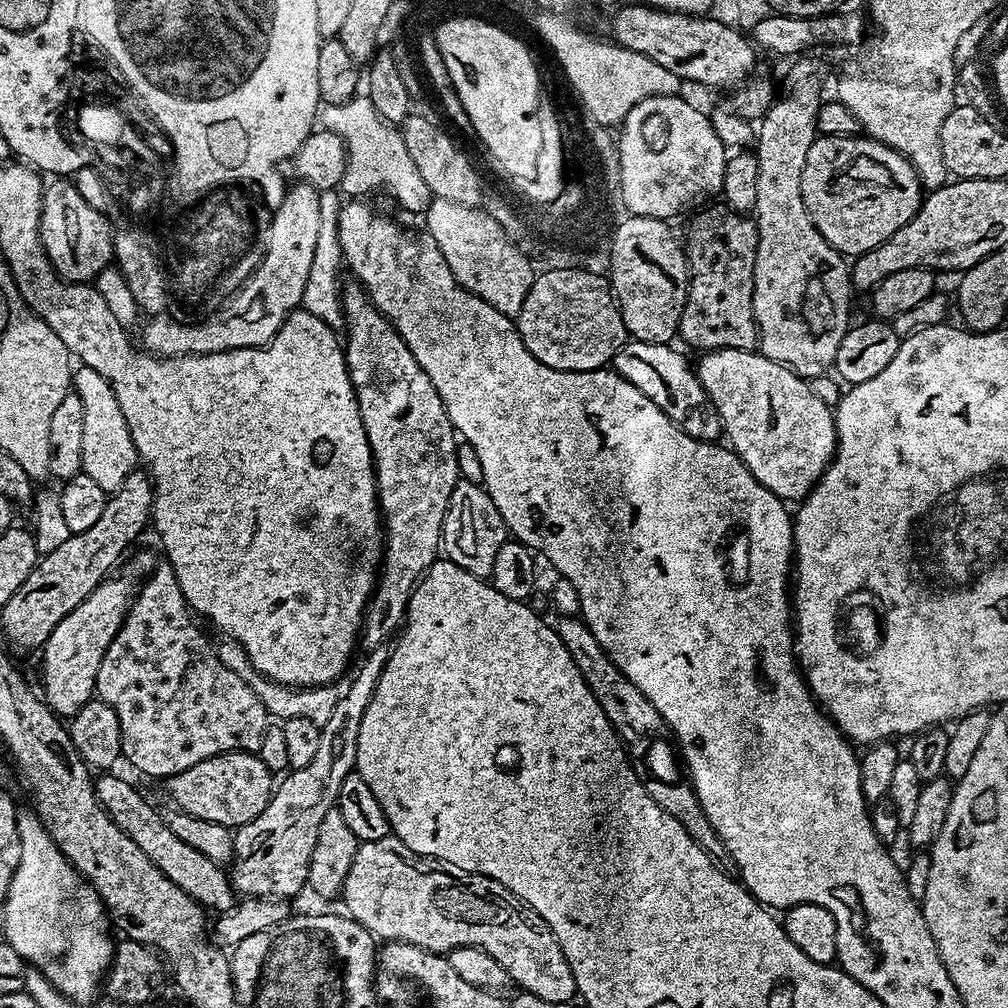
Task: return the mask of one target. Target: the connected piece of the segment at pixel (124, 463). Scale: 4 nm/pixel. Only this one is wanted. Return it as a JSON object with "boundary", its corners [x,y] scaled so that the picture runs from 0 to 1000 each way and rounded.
{"boundary":[[[79,363],[73,369],[73,389],[81,395],[83,404],[83,429],[81,430],[81,466],[105,489],[112,489],[125,478],[137,460],[135,443],[129,435],[121,403],[113,395],[113,387],[97,367]]]}

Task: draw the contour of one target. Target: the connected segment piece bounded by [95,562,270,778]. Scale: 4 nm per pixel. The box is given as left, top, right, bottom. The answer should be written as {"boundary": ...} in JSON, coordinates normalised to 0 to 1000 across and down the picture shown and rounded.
{"boundary":[[[159,558],[154,563],[138,580],[127,601],[127,612],[121,617],[113,637],[109,637],[95,670],[94,689],[117,708],[117,720],[121,724],[120,751],[127,753],[143,770],[166,772],[221,746],[257,747],[268,717],[264,700],[247,679],[218,656],[217,646],[206,640],[171,563]]]}

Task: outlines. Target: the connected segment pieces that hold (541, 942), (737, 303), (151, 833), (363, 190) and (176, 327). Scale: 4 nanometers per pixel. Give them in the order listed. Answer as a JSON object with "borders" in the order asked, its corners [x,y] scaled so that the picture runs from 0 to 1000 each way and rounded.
{"borders":[[[[386,827],[383,831],[358,836],[343,867],[340,893],[340,904],[378,934],[410,937],[424,944],[438,946],[452,940],[482,942],[482,946],[486,946],[486,950],[490,950],[490,954],[495,954],[502,961],[502,966],[506,966],[513,981],[538,990],[538,994],[554,994],[560,998],[566,988],[572,987],[569,966],[565,962],[565,954],[562,954],[562,946],[558,946],[558,938],[554,938],[554,931],[550,931],[546,919],[542,919],[540,912],[526,898],[502,883],[498,875],[460,863],[458,859],[450,859],[450,855],[415,847],[393,829]]],[[[721,204],[706,205],[695,205],[686,215],[679,234],[677,230],[679,254],[683,258],[683,299],[677,308],[673,333],[685,344],[694,345],[695,350],[721,345],[746,347],[752,341],[750,317],[746,313],[748,256],[752,252],[750,219]]],[[[111,768],[94,771],[97,796],[105,803],[107,811],[126,829],[133,831],[133,835],[137,835],[141,847],[145,847],[145,851],[149,851],[149,855],[153,855],[153,859],[157,859],[157,863],[161,863],[161,867],[165,867],[165,871],[169,871],[173,879],[177,879],[203,902],[211,901],[211,906],[217,907],[229,901],[232,897],[232,882],[227,866],[219,858],[192,843],[192,839],[185,839],[185,835],[181,835],[181,831],[177,831],[173,823],[169,823],[161,806],[159,810],[158,804],[129,775],[122,774],[119,770],[107,769]]],[[[354,93],[342,103],[321,103],[319,107],[319,123],[326,131],[333,131],[339,137],[341,148],[345,151],[343,169],[339,173],[336,189],[345,196],[361,196],[368,187],[382,187],[399,205],[405,210],[421,212],[427,204],[430,193],[427,185],[423,185],[415,165],[411,165],[411,157],[407,157],[407,149],[403,149],[401,132],[396,126],[390,125],[380,119],[371,109],[367,97],[363,93]]],[[[310,183],[291,184],[283,189],[280,200],[273,203],[266,239],[263,237],[260,242],[258,262],[245,278],[199,321],[182,321],[170,317],[167,312],[152,313],[143,325],[142,344],[146,348],[153,353],[199,353],[233,345],[260,345],[273,335],[286,313],[298,306],[308,260],[312,260],[312,244],[315,244],[317,190]]]]}

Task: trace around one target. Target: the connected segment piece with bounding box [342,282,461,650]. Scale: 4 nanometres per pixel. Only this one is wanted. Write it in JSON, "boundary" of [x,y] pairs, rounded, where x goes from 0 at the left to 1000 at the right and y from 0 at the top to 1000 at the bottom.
{"boundary":[[[356,280],[348,281],[342,281],[339,286],[341,320],[343,322],[343,330],[345,329],[345,337],[343,333],[343,340],[340,342],[341,358],[345,360],[345,374],[349,380],[349,385],[353,388],[355,407],[359,411],[359,423],[363,423],[363,435],[367,438],[369,462],[373,465],[373,494],[379,513],[379,527],[383,537],[383,543],[379,549],[379,563],[375,567],[373,581],[370,583],[368,591],[365,592],[365,602],[361,604],[361,618],[357,621],[357,630],[355,632],[356,642],[364,645],[382,640],[385,637],[383,635],[385,633],[387,635],[397,625],[405,607],[407,589],[412,585],[413,579],[417,576],[421,567],[438,551],[438,537],[437,531],[438,530],[438,522],[442,514],[446,490],[450,486],[453,476],[457,475],[457,471],[454,454],[452,453],[454,430],[449,425],[446,415],[442,411],[442,403],[438,403],[438,395],[435,395],[435,387],[431,387],[431,379],[427,379],[423,367],[419,367],[419,363],[415,363],[415,355],[411,355],[411,351],[407,351],[407,343],[403,343],[403,339],[397,334],[393,324],[369,302],[369,298],[365,294],[365,291],[361,289],[361,285]]]}

